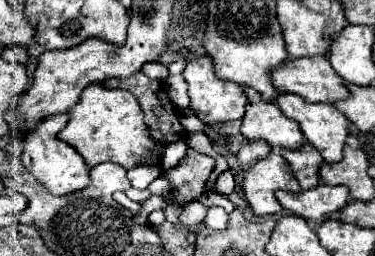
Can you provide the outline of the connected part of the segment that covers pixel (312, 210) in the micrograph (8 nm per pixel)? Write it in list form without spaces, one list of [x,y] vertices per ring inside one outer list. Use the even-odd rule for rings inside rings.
[[[317,186],[315,190],[303,190],[303,192],[277,192],[277,200],[281,206],[301,218],[317,230],[331,214],[343,210],[349,204],[349,190],[347,186]]]

